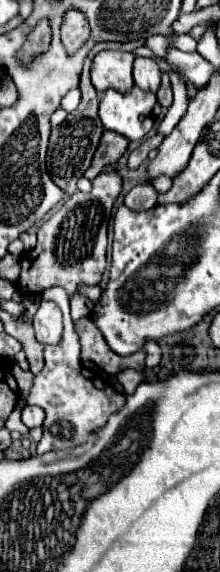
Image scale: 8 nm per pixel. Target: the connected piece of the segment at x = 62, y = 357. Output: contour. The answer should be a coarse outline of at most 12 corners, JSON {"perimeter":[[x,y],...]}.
{"perimeter":[[61,288],[63,340],[45,346],[27,404],[45,410],[37,454],[85,442],[123,406],[103,376],[81,368]]}

